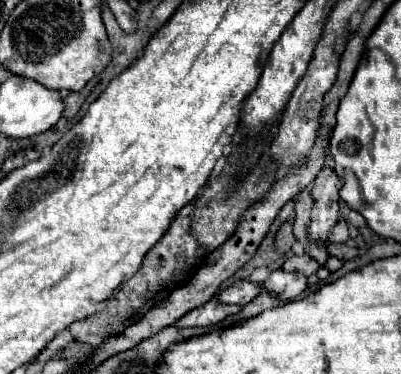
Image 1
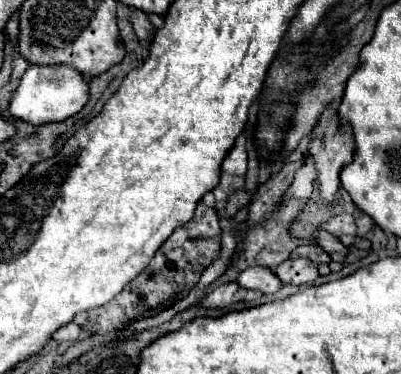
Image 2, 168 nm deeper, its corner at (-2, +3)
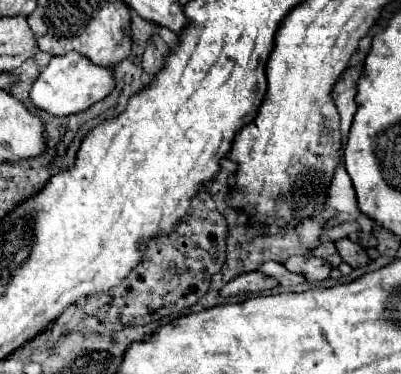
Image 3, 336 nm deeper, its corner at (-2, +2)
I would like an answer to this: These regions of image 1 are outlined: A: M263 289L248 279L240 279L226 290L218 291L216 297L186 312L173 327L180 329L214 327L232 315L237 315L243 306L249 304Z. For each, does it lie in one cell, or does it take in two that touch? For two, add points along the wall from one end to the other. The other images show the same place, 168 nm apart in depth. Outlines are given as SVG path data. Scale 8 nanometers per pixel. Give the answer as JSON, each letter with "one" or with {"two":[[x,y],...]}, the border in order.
{"A":{"two":[[216,296],[222,303],[236,304],[241,307]]}}

